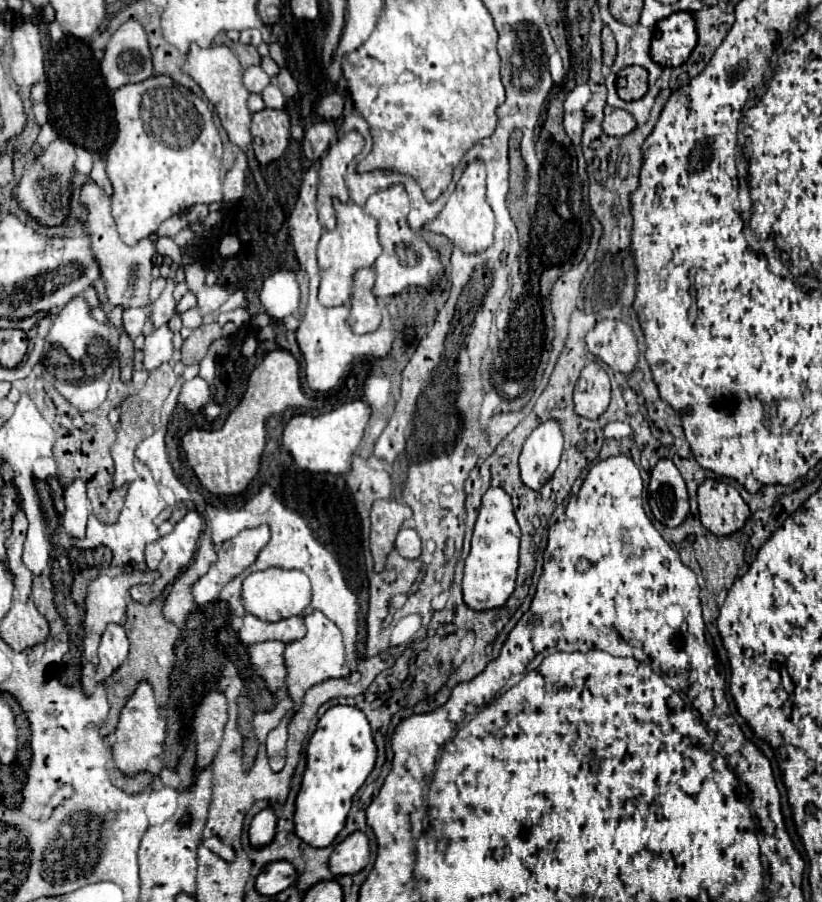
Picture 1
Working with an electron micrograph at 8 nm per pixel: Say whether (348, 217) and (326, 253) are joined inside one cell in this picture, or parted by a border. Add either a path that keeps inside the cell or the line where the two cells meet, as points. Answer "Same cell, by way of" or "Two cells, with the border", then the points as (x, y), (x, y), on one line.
Same cell, by way of (335, 240)

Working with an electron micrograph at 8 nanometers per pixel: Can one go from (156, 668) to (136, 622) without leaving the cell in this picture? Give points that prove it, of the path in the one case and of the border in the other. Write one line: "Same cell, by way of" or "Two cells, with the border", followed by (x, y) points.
Same cell, by way of (148, 645)

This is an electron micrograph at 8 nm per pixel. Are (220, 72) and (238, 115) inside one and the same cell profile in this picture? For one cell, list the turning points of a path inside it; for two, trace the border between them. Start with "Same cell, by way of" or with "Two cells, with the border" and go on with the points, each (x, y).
Same cell, by way of (229, 96)

